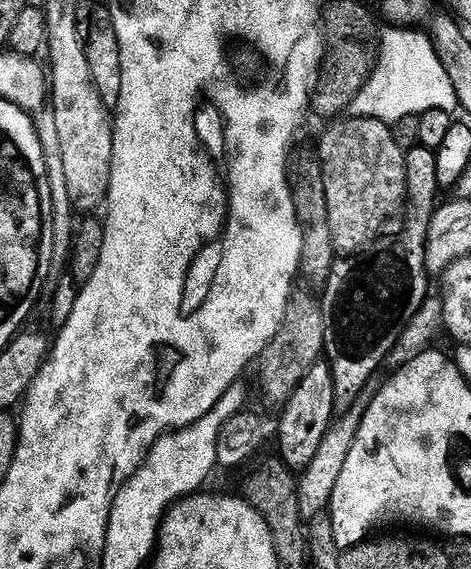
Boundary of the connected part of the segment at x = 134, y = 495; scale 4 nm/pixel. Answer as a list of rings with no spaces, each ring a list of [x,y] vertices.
[[[237,383],[228,390],[221,402],[205,416],[190,427],[165,435],[155,443],[146,460],[135,471],[131,479],[123,483],[123,488],[115,494],[117,514],[125,514],[127,530],[133,530],[131,542],[145,540],[147,549],[154,553],[159,539],[159,530],[163,526],[163,517],[167,515],[172,504],[190,494],[200,491],[199,488],[211,476],[211,471],[218,465],[218,448],[225,429],[240,415],[243,399],[247,392],[242,383]]]

